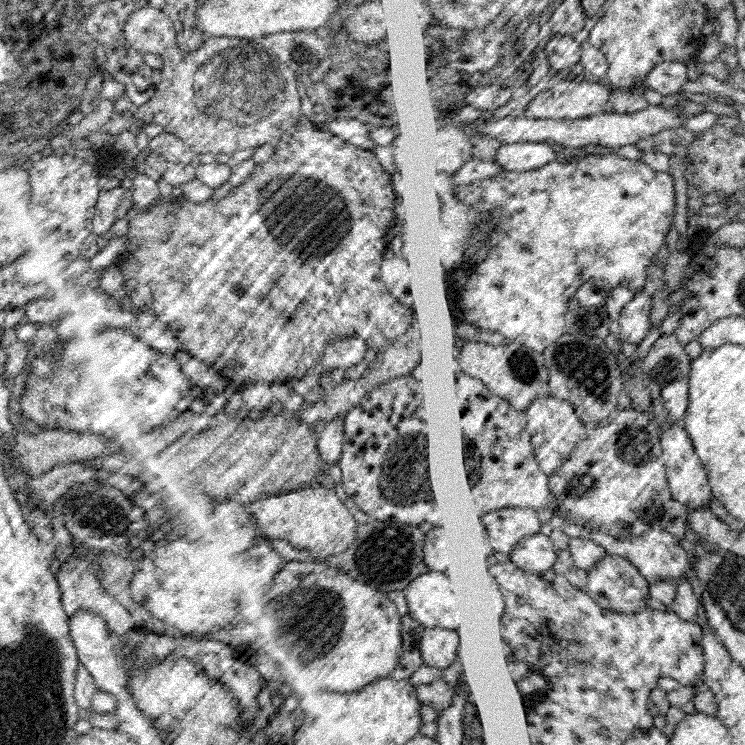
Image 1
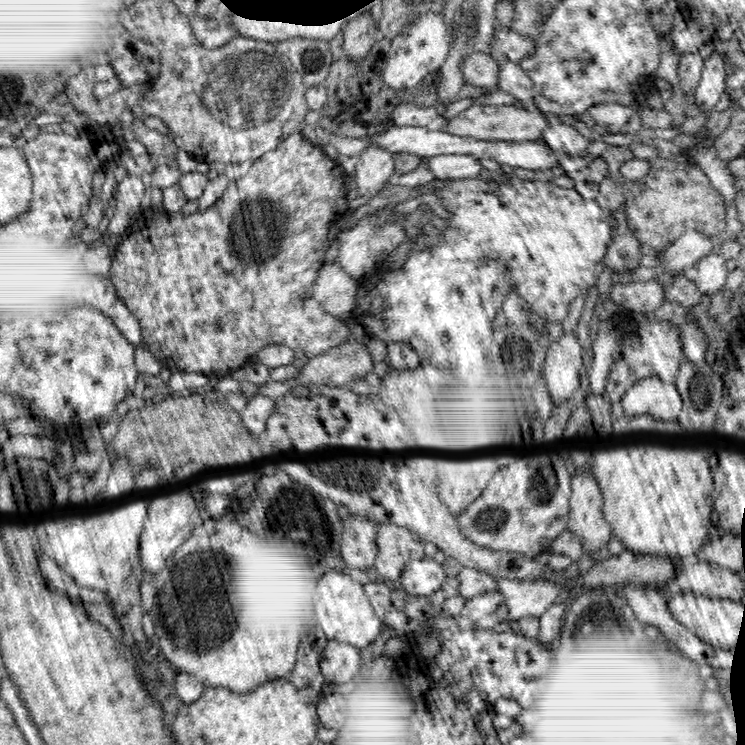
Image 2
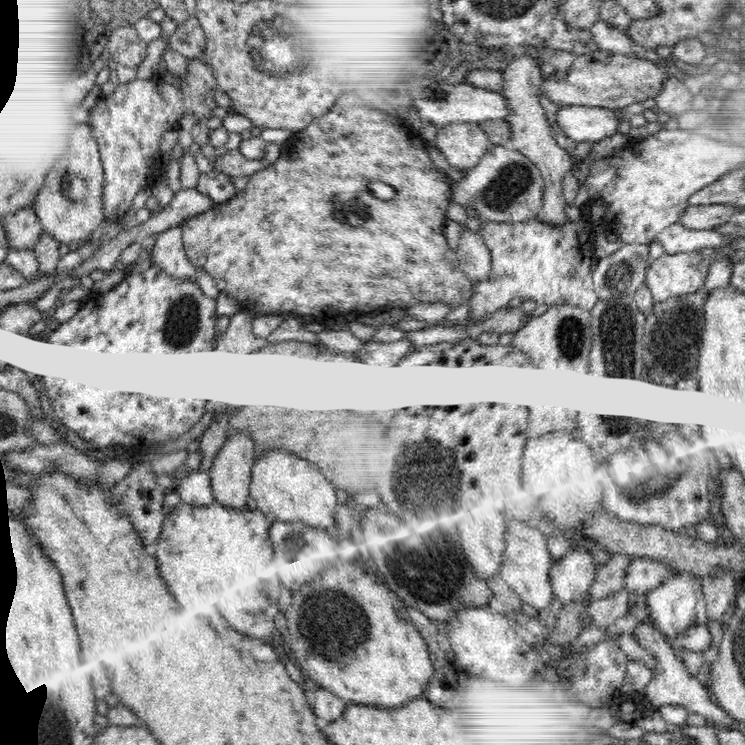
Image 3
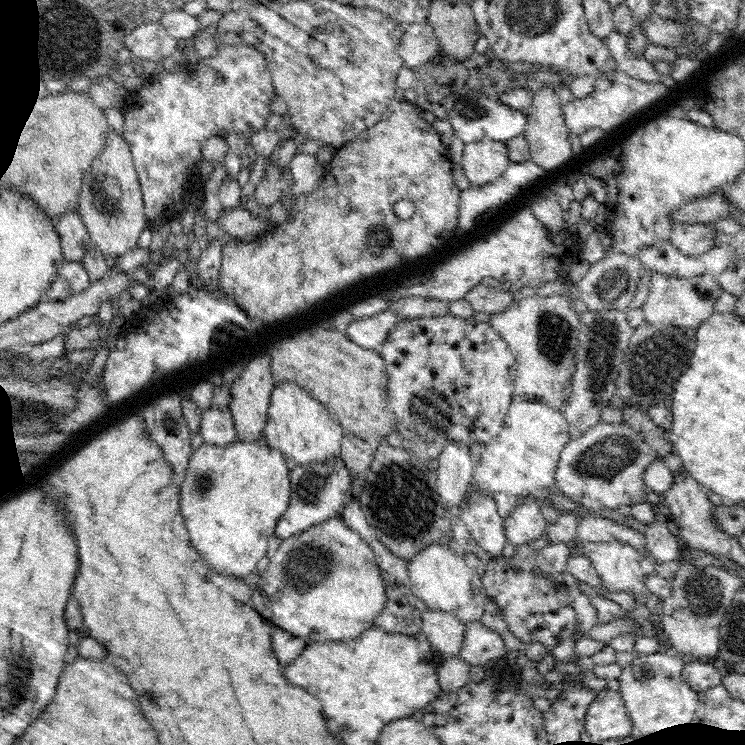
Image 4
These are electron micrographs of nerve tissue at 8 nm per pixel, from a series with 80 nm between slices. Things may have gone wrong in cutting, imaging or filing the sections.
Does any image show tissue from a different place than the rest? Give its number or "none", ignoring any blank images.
none

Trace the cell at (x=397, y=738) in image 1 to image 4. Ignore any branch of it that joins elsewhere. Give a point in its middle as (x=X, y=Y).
(x=380, y=676)

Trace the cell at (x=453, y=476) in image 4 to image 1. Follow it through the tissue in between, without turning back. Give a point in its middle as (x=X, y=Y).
(x=441, y=552)

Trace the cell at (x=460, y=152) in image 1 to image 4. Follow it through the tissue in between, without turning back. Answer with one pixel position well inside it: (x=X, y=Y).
(x=482, y=161)

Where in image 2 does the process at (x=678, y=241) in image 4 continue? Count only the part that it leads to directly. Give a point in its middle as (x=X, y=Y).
(x=644, y=297)

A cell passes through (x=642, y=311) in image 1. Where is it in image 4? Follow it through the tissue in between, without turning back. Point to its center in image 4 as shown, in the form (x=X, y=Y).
(x=689, y=302)

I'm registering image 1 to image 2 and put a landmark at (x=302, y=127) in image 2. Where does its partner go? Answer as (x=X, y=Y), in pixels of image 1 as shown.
(x=313, y=119)

